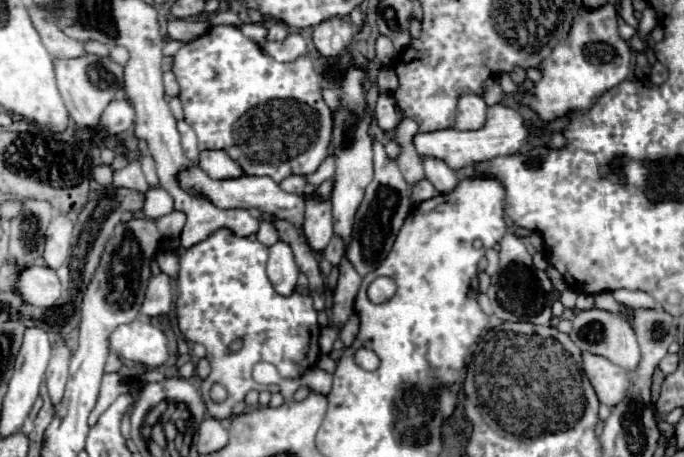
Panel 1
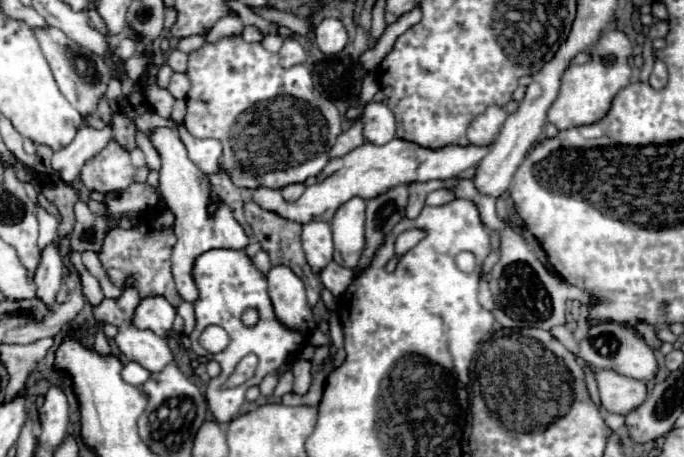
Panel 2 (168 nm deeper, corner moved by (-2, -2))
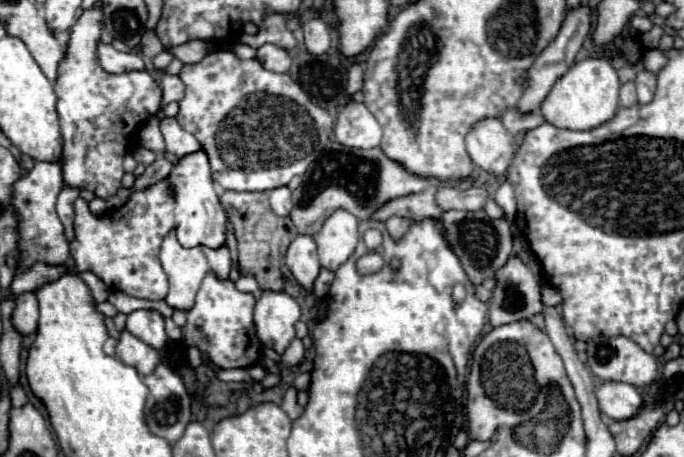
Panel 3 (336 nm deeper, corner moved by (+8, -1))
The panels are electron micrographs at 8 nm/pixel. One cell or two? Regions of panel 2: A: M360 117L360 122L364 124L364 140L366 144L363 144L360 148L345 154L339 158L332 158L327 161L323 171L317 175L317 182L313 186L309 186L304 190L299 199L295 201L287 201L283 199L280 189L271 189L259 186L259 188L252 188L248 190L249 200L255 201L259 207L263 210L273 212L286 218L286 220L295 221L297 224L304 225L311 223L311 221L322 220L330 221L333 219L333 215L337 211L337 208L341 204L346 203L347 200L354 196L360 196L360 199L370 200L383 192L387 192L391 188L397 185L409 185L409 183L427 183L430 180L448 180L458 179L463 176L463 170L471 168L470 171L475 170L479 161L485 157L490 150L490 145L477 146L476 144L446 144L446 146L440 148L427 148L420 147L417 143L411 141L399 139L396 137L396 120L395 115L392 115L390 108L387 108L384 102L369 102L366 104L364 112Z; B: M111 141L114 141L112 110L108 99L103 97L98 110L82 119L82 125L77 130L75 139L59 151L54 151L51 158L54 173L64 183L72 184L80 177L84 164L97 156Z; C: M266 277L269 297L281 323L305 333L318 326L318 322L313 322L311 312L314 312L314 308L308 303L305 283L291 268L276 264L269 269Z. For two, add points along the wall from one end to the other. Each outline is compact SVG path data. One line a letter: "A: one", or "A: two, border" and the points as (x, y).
A: two, border (395, 137), (377, 145), (370, 142), (366, 143)
B: two, border (111, 123), (106, 123), (100, 127), (88, 124), (82, 125)
C: one

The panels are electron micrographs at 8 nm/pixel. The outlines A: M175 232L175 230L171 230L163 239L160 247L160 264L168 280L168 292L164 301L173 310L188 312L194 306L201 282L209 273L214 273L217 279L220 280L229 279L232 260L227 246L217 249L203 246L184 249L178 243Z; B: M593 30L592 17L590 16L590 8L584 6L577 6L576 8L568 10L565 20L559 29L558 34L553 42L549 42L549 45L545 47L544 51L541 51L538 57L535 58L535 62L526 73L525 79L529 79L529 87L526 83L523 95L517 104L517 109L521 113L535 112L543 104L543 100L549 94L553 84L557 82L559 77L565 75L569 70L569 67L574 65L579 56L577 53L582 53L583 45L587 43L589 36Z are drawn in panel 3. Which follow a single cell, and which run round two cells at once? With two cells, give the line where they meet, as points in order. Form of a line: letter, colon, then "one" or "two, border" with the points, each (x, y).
A: one
B: one

